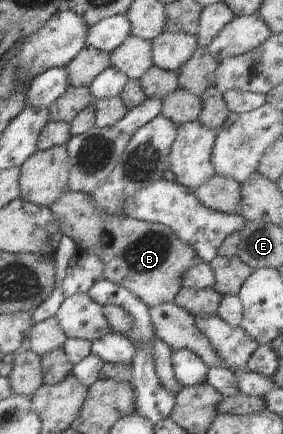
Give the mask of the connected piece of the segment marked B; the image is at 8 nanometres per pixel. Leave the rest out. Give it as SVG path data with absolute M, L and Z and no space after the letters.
M65 191L55 203L49 205L49 209L57 219L55 223L64 239L73 241L80 251L93 253L103 261L103 279L125 287L149 308L171 303L183 287L181 277L185 275L185 271L203 263L193 247L183 243L166 225L144 222L124 214L101 213L97 211L90 194Z

